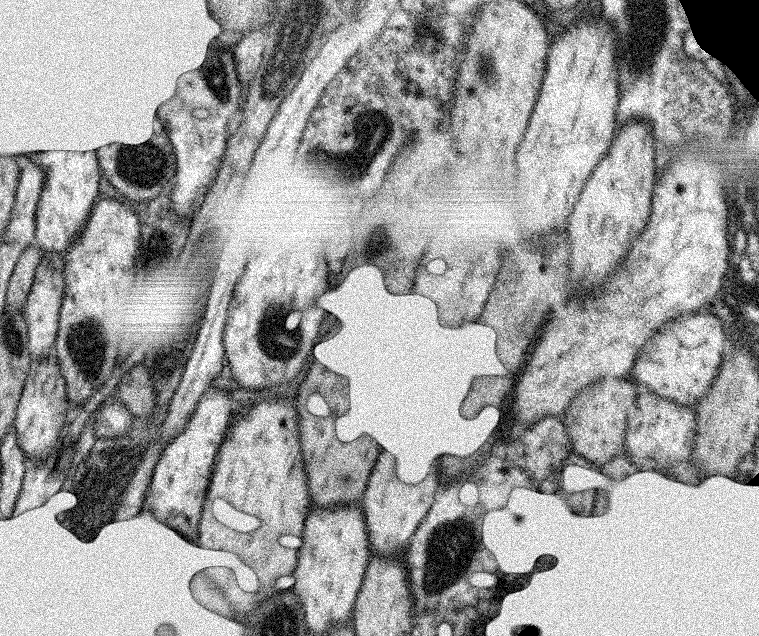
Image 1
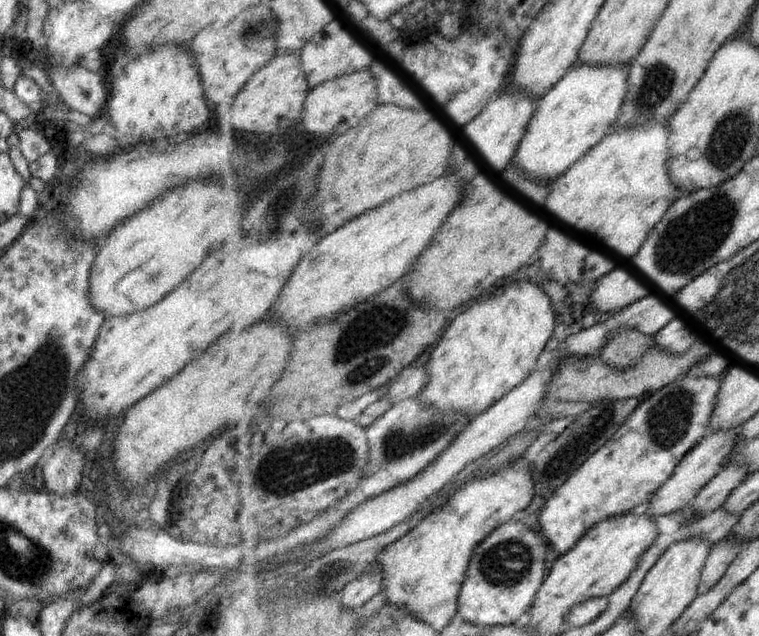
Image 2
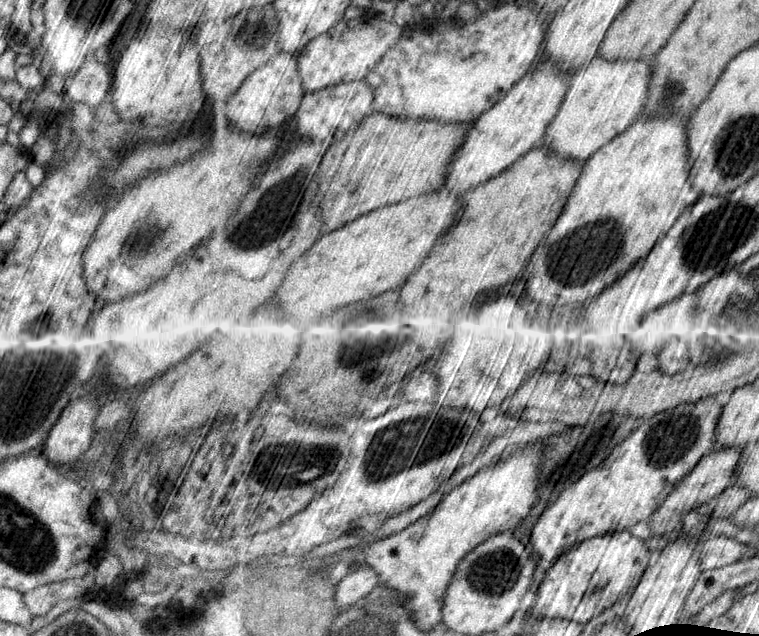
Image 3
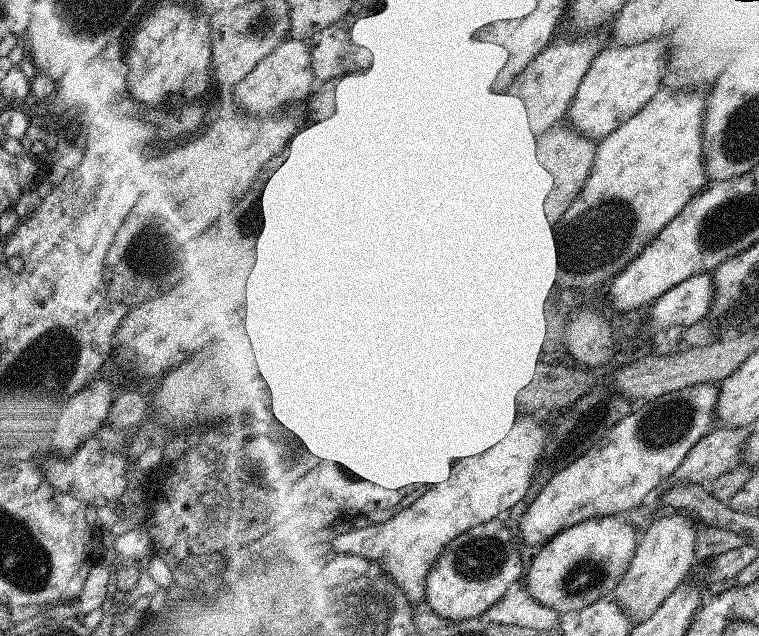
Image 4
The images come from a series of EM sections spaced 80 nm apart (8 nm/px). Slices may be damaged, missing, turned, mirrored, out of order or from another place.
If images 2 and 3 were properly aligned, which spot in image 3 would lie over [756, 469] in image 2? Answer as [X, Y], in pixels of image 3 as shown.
[740, 508]

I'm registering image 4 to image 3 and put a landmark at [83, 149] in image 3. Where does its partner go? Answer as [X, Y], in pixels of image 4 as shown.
[99, 158]

